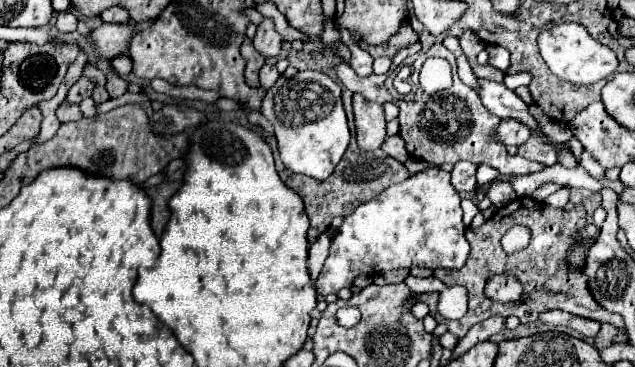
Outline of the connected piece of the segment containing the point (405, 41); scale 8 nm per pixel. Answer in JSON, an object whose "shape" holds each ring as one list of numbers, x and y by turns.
{"shape":[[404,23,404,25,400,27,400,31,398,31,388,43,384,43,384,45,360,43,360,47,362,47,364,51,368,51,372,57,382,57,382,55,386,55,386,57,394,57,400,49,404,49,404,47,416,43,416,41,418,41,418,35,416,35,414,29,410,27,410,23]]}

